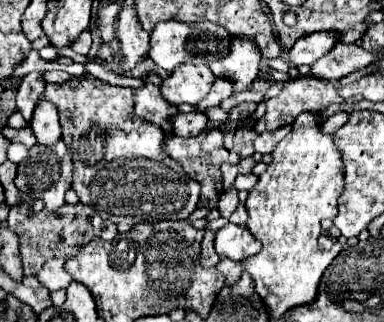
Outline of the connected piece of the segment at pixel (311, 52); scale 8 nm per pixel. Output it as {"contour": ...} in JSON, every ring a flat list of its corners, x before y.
{"contour":[[311,33,307,37,301,37,295,41,295,45,289,49,289,63,299,67,299,65,313,65,313,61,321,59,323,55,329,53,329,49,339,41,337,33]]}

